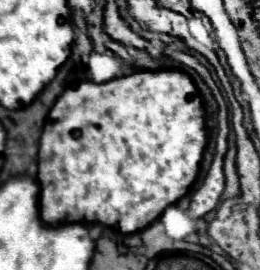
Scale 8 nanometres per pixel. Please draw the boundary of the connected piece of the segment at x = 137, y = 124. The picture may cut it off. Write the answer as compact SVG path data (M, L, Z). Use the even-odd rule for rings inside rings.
M136 70L134 74L128 76L120 76L120 78L112 78L108 82L96 84L96 82L80 82L72 88L68 88L58 102L54 104L54 108L48 114L42 138L40 138L40 152L38 152L38 182L40 182L40 210L42 210L42 220L46 224L62 224L62 222L86 222L86 224L106 224L106 226L116 226L120 232L124 234L134 234L144 230L146 226L150 226L154 220L158 220L162 216L162 212L178 202L188 188L192 186L196 174L198 174L198 164L202 160L202 152L204 146L208 142L206 138L206 128L204 128L204 106L202 106L202 96L194 84L194 80L182 72L182 70Z

